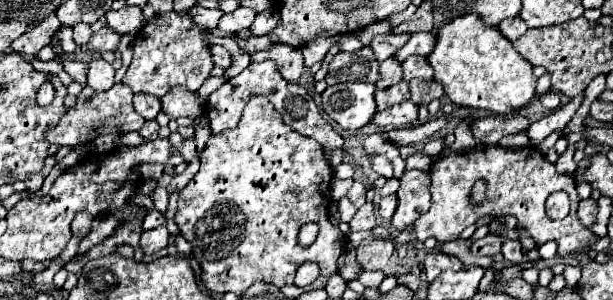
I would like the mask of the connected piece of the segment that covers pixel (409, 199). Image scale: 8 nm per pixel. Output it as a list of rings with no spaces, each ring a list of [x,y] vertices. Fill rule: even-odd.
[[[406,171],[400,179],[398,209],[392,217],[392,225],[404,231],[430,209],[430,175],[424,171]]]

